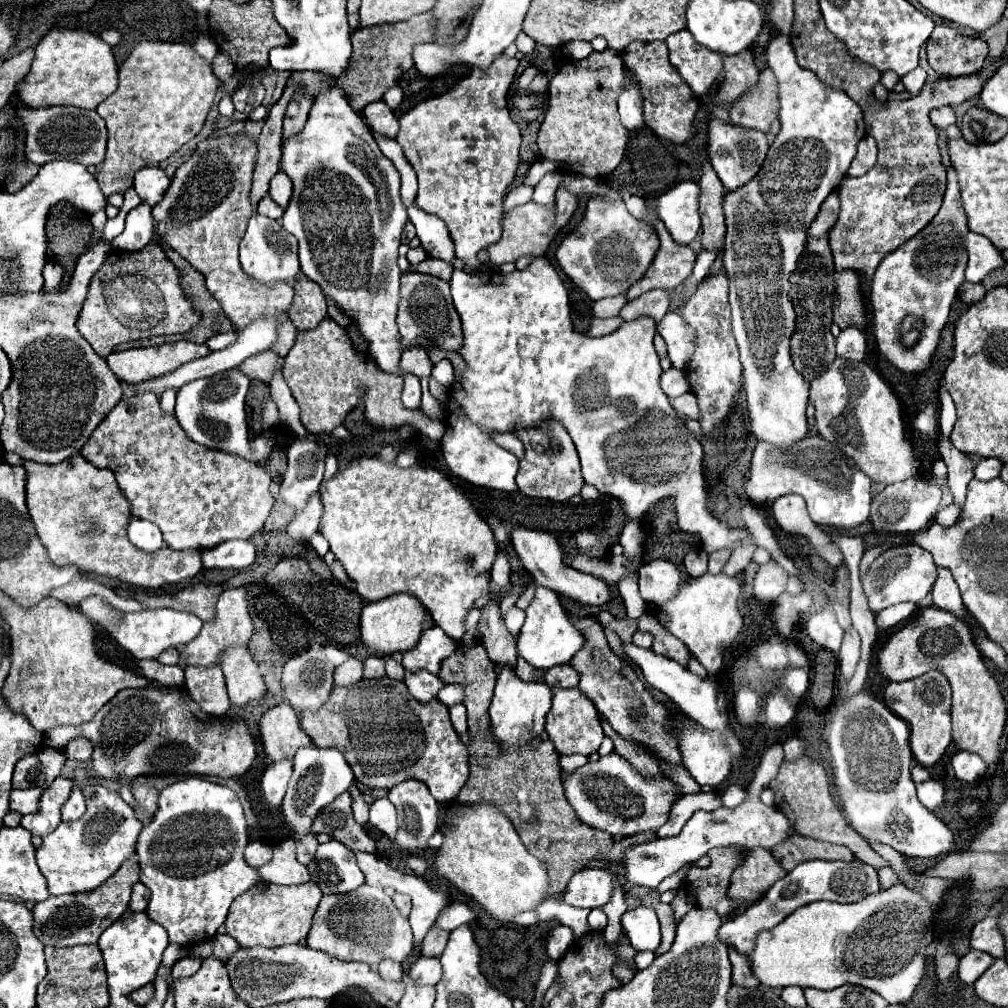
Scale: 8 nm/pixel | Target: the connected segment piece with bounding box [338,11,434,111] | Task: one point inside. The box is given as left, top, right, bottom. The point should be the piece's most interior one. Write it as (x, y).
(381, 54)

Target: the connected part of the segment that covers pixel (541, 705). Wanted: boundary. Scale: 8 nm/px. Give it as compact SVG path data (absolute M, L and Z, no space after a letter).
M504 665L498 673L496 679L496 689L494 689L494 699L490 705L490 719L492 719L492 733L496 741L500 741L502 747L512 747L512 745L526 745L534 737L538 737L544 731L544 719L546 713L550 711L552 703L552 689L538 681L538 683L526 683L522 681L512 665Z

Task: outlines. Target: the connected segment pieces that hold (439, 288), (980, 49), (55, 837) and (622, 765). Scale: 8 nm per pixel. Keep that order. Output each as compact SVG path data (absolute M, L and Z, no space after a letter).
M404 273L400 281L400 311L398 311L398 331L400 331L400 349L404 351L410 345L422 349L438 347L442 351L460 349L462 325L460 315L450 297L450 285L438 277L424 273Z
M936 25L928 39L928 63L942 77L972 75L982 69L988 45L982 39L964 37L948 25Z
M82 769L76 771L76 779L86 795L86 813L76 821L62 821L36 849L38 867L52 895L84 893L100 887L134 853L136 839L144 827L134 809L118 793L104 785L90 785L88 773Z
M618 753L600 757L600 761L576 769L576 773L562 773L566 797L576 809L580 821L594 829L608 831L612 835L634 835L642 831L656 831L668 819L672 809L672 785L670 781L644 781L636 769L628 765Z

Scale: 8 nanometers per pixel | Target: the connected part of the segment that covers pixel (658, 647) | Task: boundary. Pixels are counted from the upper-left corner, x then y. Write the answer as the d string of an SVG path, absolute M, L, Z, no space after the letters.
M646 615L646 617L642 619L642 625L646 627L646 631L650 631L650 633L654 635L654 645L652 645L652 649L654 649L658 655L664 655L664 657L668 657L668 659L674 659L674 661L680 663L682 667L688 665L692 653L688 651L688 647L686 647L680 639L672 637L672 633L668 633L668 629L664 629L664 627L662 627L654 617L650 617L650 615Z

